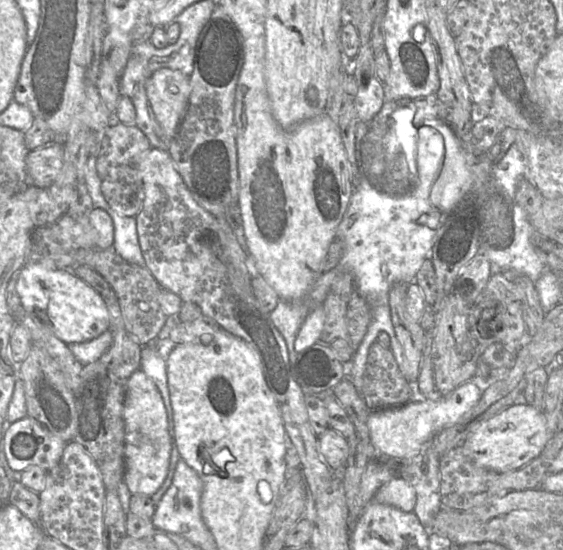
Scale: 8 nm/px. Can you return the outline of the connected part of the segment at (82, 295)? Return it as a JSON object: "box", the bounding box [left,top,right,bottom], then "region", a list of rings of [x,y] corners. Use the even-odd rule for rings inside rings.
{"box":[16,262,110,344],"region":[[[27,262],[19,271],[16,290],[23,309],[38,317],[66,344],[87,342],[110,328],[105,300],[72,271],[43,263]]]}

